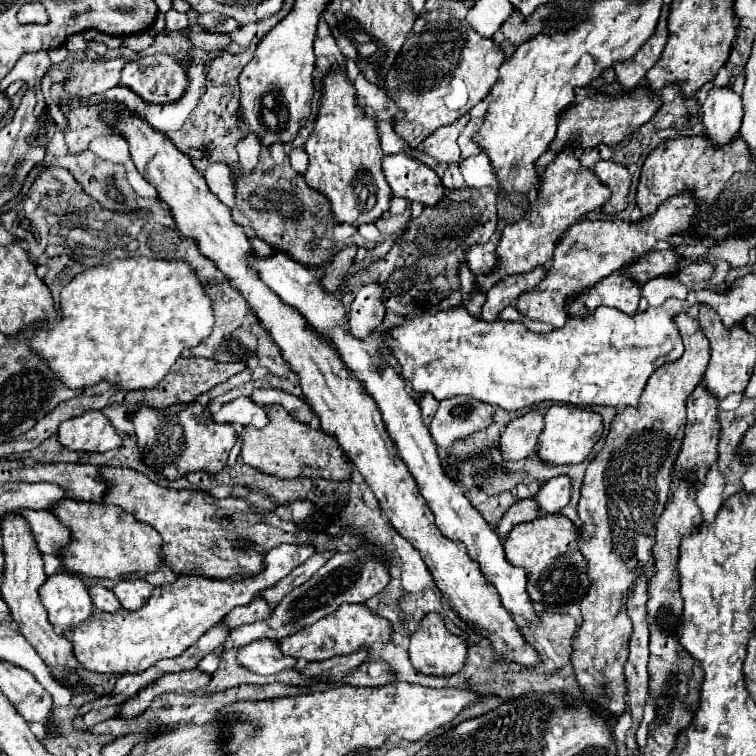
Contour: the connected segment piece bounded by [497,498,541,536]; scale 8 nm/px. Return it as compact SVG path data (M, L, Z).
M533 498L531 500L519 500L517 504L513 504L505 512L503 520L497 526L497 534L499 536L507 536L511 532L511 528L515 528L517 524L521 524L521 522L533 522L539 516L541 516L541 510L537 508L537 502Z

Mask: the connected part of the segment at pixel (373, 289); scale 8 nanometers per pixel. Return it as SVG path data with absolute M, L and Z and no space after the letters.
M367 284L363 286L349 310L349 332L355 338L367 338L373 328L377 328L385 318L385 306L381 300L381 286Z

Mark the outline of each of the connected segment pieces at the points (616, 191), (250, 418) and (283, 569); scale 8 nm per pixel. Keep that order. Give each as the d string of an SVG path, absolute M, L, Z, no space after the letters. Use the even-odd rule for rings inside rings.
M601 160L601 162L595 164L593 172L613 192L609 202L603 206L603 212L615 216L621 210L625 210L627 204L629 204L629 188L631 188L631 174L629 174L629 170L625 166L621 166L621 164L617 164L617 162Z
M237 398L221 406L219 412L213 414L213 420L219 424L235 424L235 426L255 426L263 428L269 418L263 406L257 406L251 398Z
M279 544L265 554L265 570L249 578L213 580L203 576L179 576L175 584L155 588L143 608L135 612L121 608L113 614L95 612L89 620L69 628L69 632L63 632L63 636L73 644L73 654L85 670L121 676L139 674L163 658L181 656L235 606L249 604L263 590L275 586L313 554L315 548L309 544Z

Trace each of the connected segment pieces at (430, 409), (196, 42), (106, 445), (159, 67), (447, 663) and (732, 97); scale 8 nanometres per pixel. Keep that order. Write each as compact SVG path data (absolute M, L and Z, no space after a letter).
M423 394L421 396L421 402L419 402L419 406L421 406L421 412L423 412L423 422L429 426L431 424L431 420L433 420L433 416L435 416L435 412L437 412L437 400L431 396L431 394Z
M189 32L189 40L193 42L193 46L213 52L213 50L223 50L229 44L229 36L227 34L211 34L211 32Z
M97 410L65 420L59 426L57 438L65 448L81 452L107 452L121 446L121 436L103 412Z
M153 54L141 60L143 64L129 64L123 70L121 82L151 104L165 104L159 100L175 102L189 86L183 64L169 54Z
M431 612L427 614L417 630L411 634L411 644L409 644L409 658L411 658L411 664L415 666L417 672L421 674L433 674L433 676L451 676L451 674L457 674L463 670L465 666L465 658L467 658L467 650L469 650L469 644L465 638L461 636L455 636L451 634L447 628L445 628L445 622L439 614Z
M713 86L701 106L705 134L715 144L729 144L741 128L741 96L731 86Z

